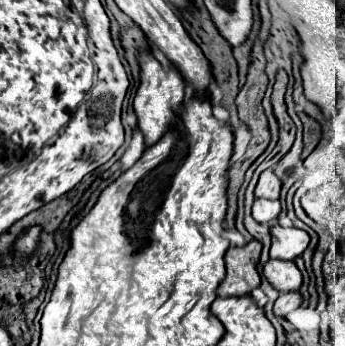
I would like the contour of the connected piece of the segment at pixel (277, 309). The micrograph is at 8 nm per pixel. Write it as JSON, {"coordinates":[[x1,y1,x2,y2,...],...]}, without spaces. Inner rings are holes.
{"coordinates":[[287,292,281,294,273,306,273,312,277,318,285,318,289,312,297,310,301,306,301,294,299,292]]}

